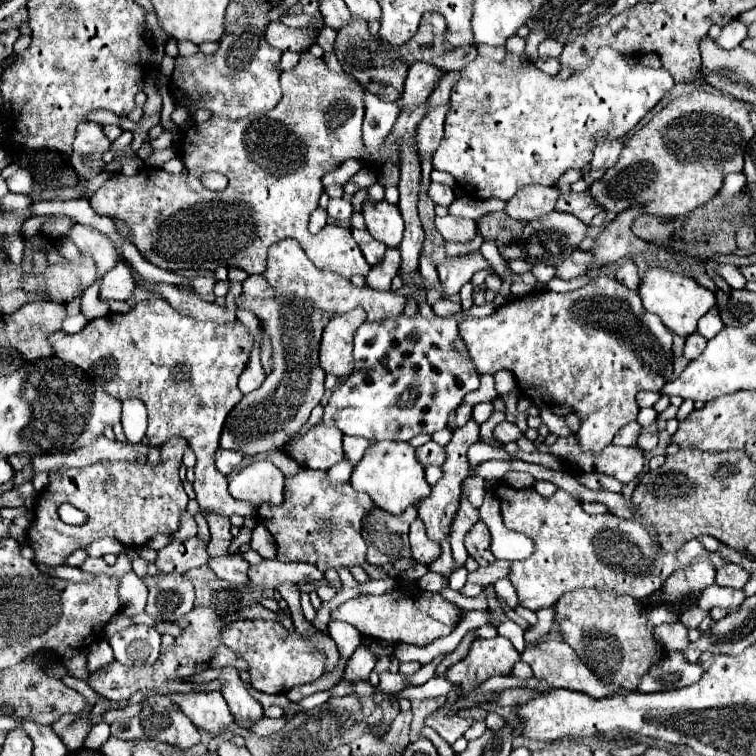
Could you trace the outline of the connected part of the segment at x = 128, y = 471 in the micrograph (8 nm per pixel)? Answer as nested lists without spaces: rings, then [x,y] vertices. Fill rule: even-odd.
[[[169,438],[159,452],[161,462],[95,462],[85,468],[57,468],[49,472],[49,486],[35,502],[35,520],[27,532],[29,546],[35,550],[35,560],[47,566],[61,566],[65,558],[89,546],[95,538],[111,536],[123,546],[145,546],[153,534],[173,534],[179,528],[179,516],[187,506],[187,494],[179,478],[179,466],[187,442],[183,438]],[[61,504],[71,504],[83,510],[89,520],[85,526],[67,526],[61,522],[57,510]]]

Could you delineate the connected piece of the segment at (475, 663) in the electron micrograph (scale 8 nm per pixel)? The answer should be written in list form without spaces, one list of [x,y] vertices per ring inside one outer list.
[[[477,638],[465,660],[449,668],[447,680],[461,684],[465,680],[487,680],[491,676],[507,676],[513,664],[519,660],[519,652],[507,638]]]

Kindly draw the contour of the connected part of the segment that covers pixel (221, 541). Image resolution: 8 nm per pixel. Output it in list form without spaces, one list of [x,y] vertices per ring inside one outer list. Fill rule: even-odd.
[[[207,514],[205,520],[207,520],[209,530],[211,530],[209,556],[225,556],[231,540],[233,540],[233,536],[229,532],[229,528],[231,528],[229,518],[221,518],[217,514]]]

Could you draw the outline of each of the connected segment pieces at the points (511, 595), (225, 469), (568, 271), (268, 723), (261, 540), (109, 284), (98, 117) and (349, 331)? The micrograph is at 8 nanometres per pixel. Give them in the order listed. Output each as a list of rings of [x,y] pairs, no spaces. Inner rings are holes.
[[[501,578],[493,588],[495,588],[495,592],[507,602],[509,608],[517,608],[517,606],[519,606],[519,602],[517,602],[517,594],[515,594],[515,588],[513,588],[513,584],[509,582],[509,578]]]
[[[221,448],[215,454],[215,464],[217,464],[219,472],[225,474],[225,476],[229,476],[241,464],[241,460],[243,460],[243,454],[235,452],[235,450],[223,450]]]
[[[575,250],[563,264],[557,266],[557,278],[571,280],[575,276],[581,276],[587,272],[587,266],[591,262],[591,254],[583,250]]]
[[[261,718],[261,720],[257,720],[257,722],[253,722],[251,724],[251,732],[255,732],[257,736],[269,736],[269,734],[273,734],[273,732],[279,732],[281,728],[285,726],[285,718],[279,718],[277,722],[273,720],[273,718]]]
[[[257,524],[255,530],[253,530],[251,548],[257,550],[263,558],[277,558],[277,544],[275,544],[275,538],[271,536],[271,532],[269,532],[263,524]]]
[[[119,260],[117,266],[103,276],[99,294],[105,300],[127,300],[133,288],[135,288],[135,280],[131,276],[131,270],[123,260]]]
[[[93,112],[91,116],[85,116],[85,120],[97,122],[101,126],[105,126],[105,124],[119,124],[119,116],[115,116],[113,112]]]
[[[355,308],[341,316],[333,316],[323,330],[319,364],[327,374],[345,378],[353,372],[353,336],[355,330],[365,322],[365,310]]]

